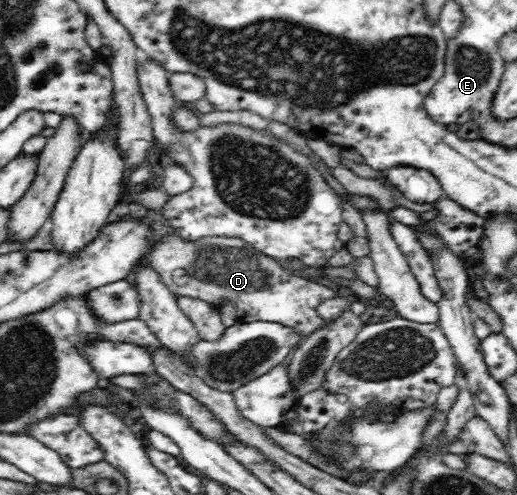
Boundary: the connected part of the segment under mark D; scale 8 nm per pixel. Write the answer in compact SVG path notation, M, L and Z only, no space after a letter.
M171 232L151 246L147 258L176 298L197 298L218 309L223 302L231 302L237 308L238 321L277 322L293 327L305 338L326 326L327 322L317 315L317 306L338 293L332 284L311 282L305 275L293 273L285 263L265 256L239 238L205 236L196 242L187 242Z

